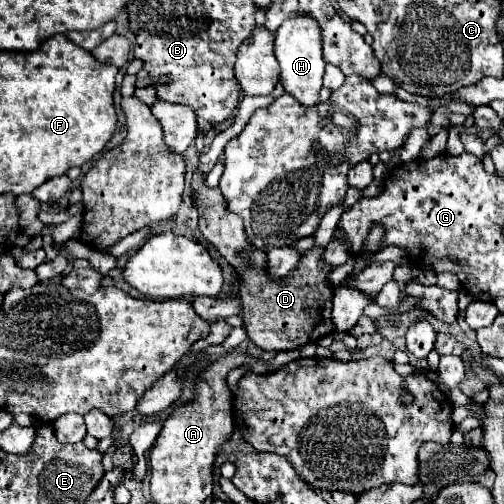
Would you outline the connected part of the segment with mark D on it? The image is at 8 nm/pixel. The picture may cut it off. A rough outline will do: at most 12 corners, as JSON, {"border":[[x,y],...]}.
{"border":[[199,170],[199,230],[239,272],[247,336],[295,350],[333,332],[325,248],[269,278]]}

